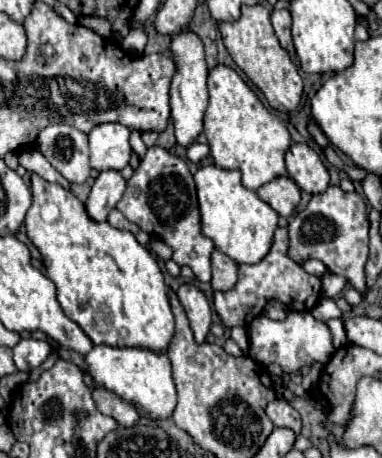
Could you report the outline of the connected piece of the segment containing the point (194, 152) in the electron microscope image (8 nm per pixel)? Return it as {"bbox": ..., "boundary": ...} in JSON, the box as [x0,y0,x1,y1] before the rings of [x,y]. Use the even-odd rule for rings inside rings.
{"bbox":[188,142,210,164],"boundary":[[[194,142],[194,144],[188,148],[188,160],[192,160],[192,162],[198,164],[208,152],[210,152],[210,148],[208,148],[206,144],[198,144],[198,142]]]}

